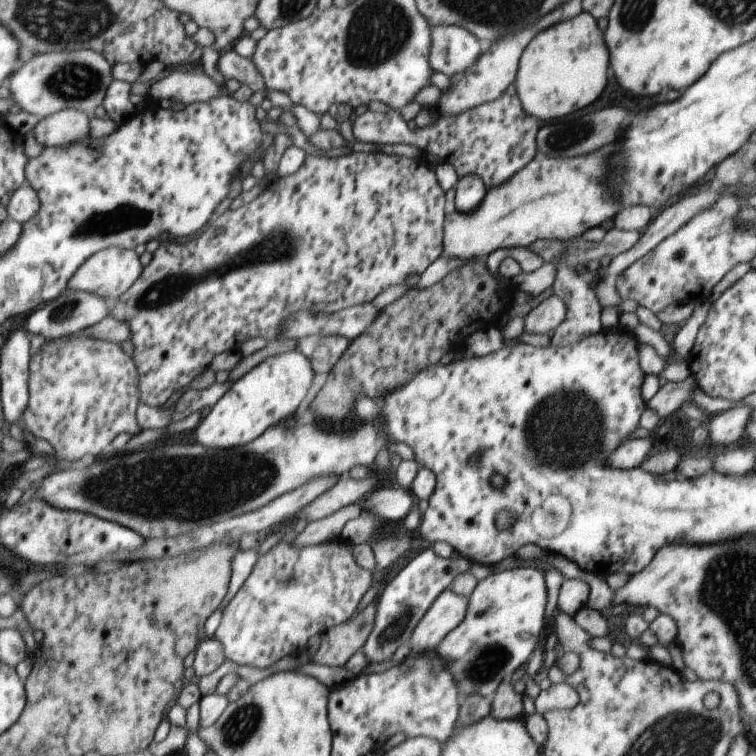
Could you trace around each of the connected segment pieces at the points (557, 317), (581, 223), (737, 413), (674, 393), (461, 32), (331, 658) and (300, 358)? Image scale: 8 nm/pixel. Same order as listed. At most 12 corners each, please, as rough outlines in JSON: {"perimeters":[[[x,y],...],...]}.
{"perimeters":[[[553,295],[524,316],[524,332],[548,334],[566,318],[566,303]],[[608,150],[536,154],[472,214],[442,256],[484,258],[574,238],[618,212]],[[750,406],[717,413],[705,447],[736,444],[743,438]],[[688,375],[681,382],[666,382],[650,406],[664,422],[698,390]],[[431,26],[430,66],[468,70],[482,46],[462,26]],[[372,602],[321,635],[309,658],[344,666],[369,640],[377,605]],[[268,357],[194,429],[197,443],[256,441],[300,407],[313,364]]]}

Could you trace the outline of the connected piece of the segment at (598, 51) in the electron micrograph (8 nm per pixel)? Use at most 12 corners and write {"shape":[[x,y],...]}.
{"shape":[[592,13],[541,31],[516,96],[538,121],[594,104],[610,58]]}

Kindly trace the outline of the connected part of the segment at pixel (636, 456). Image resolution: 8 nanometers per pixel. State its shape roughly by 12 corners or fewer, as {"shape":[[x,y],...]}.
{"shape":[[652,435],[630,439],[608,458],[610,468],[640,467],[652,449]]}

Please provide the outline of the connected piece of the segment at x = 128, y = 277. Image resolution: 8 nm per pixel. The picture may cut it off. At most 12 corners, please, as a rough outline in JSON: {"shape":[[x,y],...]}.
{"shape":[[113,246],[78,270],[70,287],[122,298],[142,278],[135,249]]}

